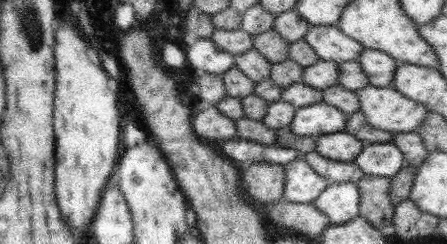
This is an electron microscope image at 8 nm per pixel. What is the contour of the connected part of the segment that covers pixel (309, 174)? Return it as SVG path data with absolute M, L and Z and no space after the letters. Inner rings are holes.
M294 159L284 166L284 199L300 204L312 203L320 193L332 183L333 178L324 178L314 172L304 159Z

